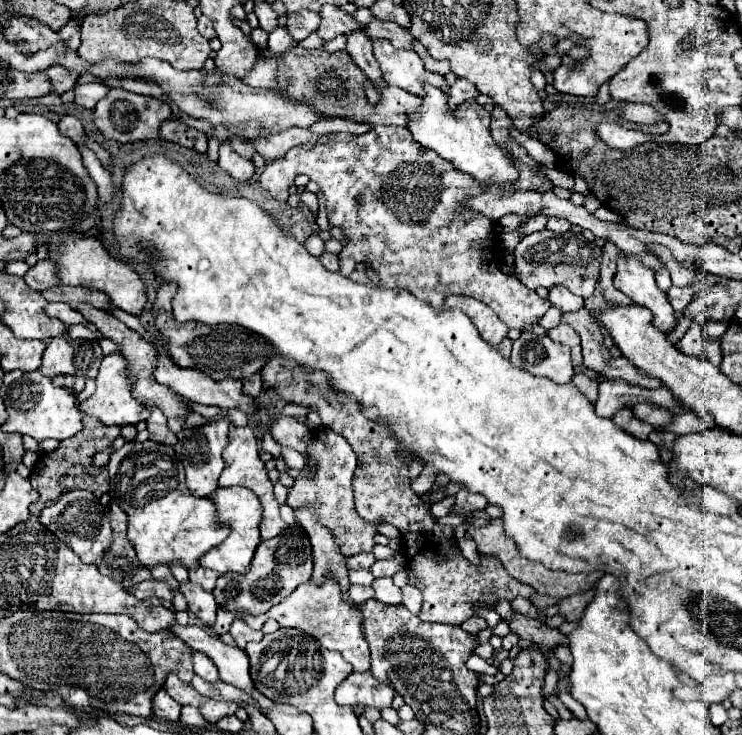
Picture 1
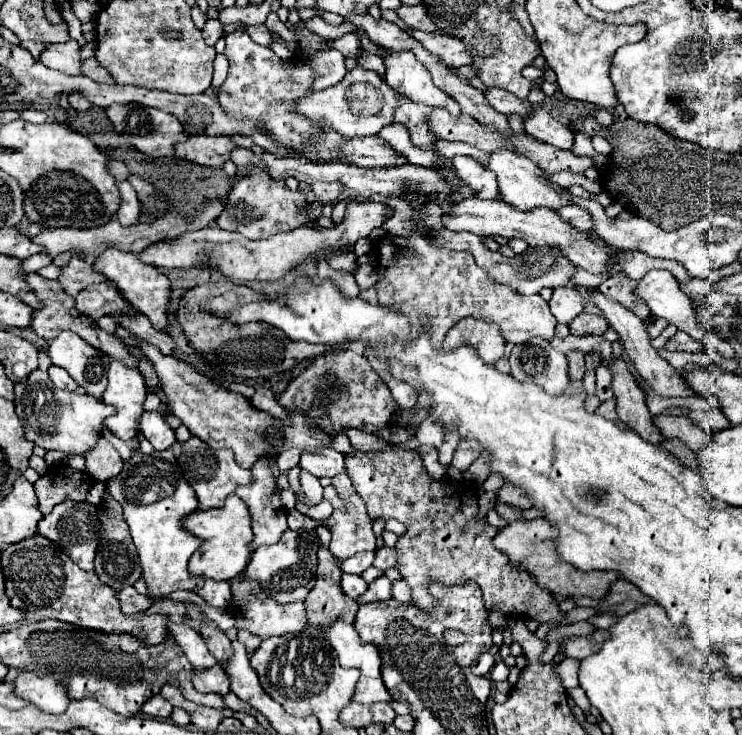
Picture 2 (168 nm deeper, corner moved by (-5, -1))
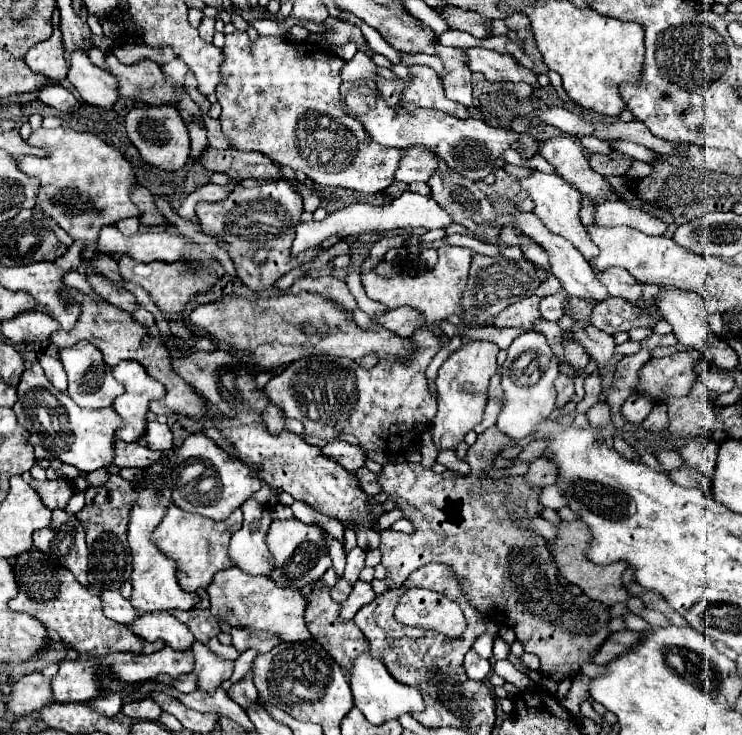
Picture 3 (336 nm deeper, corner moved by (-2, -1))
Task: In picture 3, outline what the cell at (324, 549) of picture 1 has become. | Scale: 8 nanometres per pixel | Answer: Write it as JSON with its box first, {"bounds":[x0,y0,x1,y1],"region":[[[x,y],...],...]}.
{"bounds":[305,580,369,668],"region":[[[317,580],[315,586],[313,586],[313,592],[309,596],[307,610],[305,610],[307,628],[313,634],[313,638],[331,654],[331,658],[335,658],[335,662],[339,662],[341,668],[349,668],[351,662],[361,652],[367,652],[369,650],[369,646],[367,646],[367,640],[363,638],[363,632],[355,626],[353,620],[341,620],[339,610],[341,610],[341,604],[335,602],[331,598],[331,594],[329,594],[329,588],[321,580]]]}

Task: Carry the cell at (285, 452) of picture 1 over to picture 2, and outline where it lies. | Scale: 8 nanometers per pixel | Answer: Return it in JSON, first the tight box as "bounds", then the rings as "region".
{"bounds":[300,472,322,506],"region":[[[302,472],[300,474],[300,484],[302,484],[302,490],[304,490],[304,494],[306,494],[306,498],[308,498],[308,502],[306,502],[306,506],[316,506],[316,504],[320,504],[322,502],[322,484],[320,484],[320,480],[318,478],[314,478],[312,474],[308,474],[308,472]]]}

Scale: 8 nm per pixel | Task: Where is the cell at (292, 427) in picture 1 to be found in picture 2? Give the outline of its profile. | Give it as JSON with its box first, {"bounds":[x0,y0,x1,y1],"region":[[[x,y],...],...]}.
{"bounds":[300,448,346,478],"region":[[[326,448],[320,454],[304,454],[300,458],[300,468],[310,472],[316,478],[324,478],[324,476],[334,478],[334,476],[346,472],[344,454],[340,454],[332,448]]]}

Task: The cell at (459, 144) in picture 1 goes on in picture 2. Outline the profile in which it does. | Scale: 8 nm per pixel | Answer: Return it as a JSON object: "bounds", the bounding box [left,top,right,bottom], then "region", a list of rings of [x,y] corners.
{"bounds":[484,150,572,212],"region":[[[498,150],[498,152],[490,154],[490,164],[484,168],[492,170],[498,176],[498,190],[500,190],[502,198],[520,210],[526,210],[526,212],[534,210],[534,208],[560,210],[562,206],[572,204],[572,200],[562,194],[564,190],[558,186],[552,186],[552,182],[544,178],[544,172],[538,166],[534,166],[534,162],[514,154],[510,150]]]}

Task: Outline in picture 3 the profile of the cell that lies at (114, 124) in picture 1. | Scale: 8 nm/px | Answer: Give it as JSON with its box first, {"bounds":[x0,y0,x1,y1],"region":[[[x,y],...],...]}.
{"bounds":[125,106,189,170],"region":[[[137,106],[125,116],[125,130],[129,140],[139,150],[141,158],[161,170],[177,170],[189,160],[189,132],[177,108],[173,106]]]}

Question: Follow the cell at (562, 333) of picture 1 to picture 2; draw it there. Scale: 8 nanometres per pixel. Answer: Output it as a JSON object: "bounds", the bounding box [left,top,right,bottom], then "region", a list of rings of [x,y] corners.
{"bounds":[568,352,584,380],"region":[[[570,352],[568,354],[568,376],[570,380],[582,380],[584,376],[584,352]]]}

